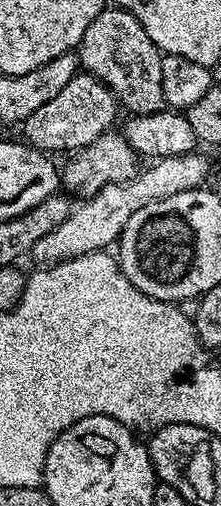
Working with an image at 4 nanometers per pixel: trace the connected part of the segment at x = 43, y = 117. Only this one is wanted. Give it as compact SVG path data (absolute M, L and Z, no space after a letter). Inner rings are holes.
M79 72L53 99L47 100L27 116L23 130L27 142L36 150L69 150L76 152L91 144L99 136L110 133L114 129L113 121L117 118L119 103L115 95L107 89L95 76Z

